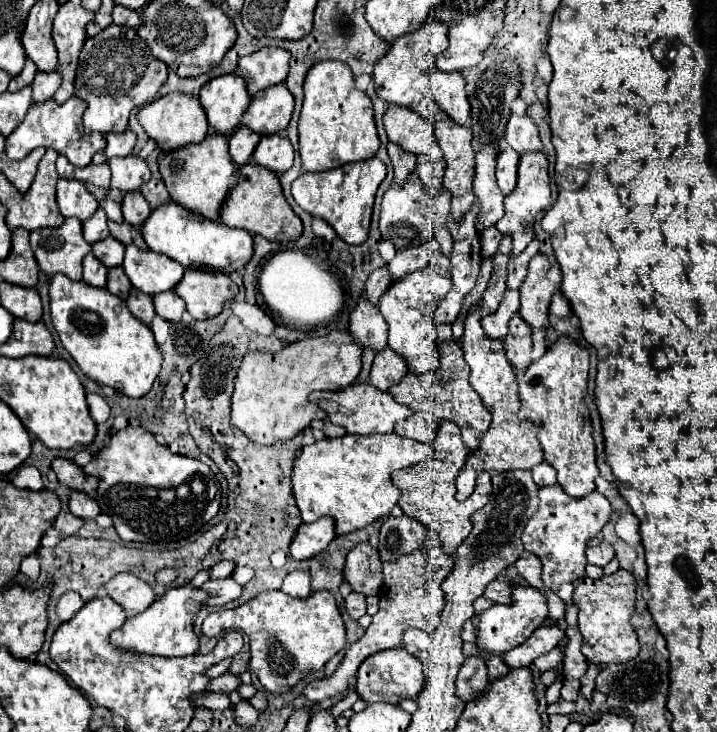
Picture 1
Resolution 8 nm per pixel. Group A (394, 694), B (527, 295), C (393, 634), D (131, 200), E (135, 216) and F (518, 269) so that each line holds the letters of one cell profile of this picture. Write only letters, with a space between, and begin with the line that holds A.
A
B
C
D E
F

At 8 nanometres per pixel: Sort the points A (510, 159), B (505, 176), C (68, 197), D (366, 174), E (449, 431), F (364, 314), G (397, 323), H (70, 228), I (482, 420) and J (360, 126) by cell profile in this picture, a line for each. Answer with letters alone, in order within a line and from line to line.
A B
C
D
E
F
G
H
I
J

